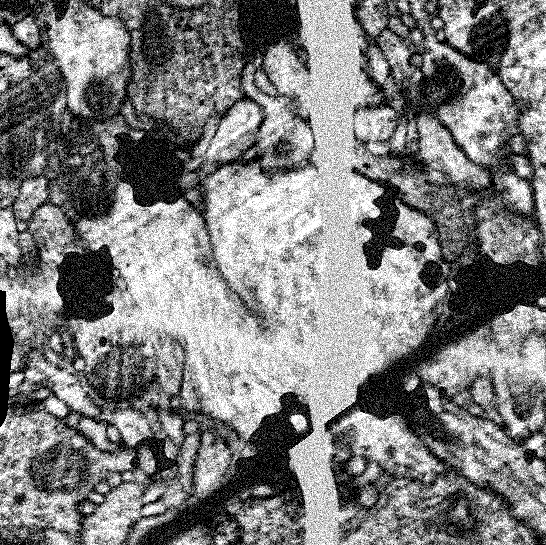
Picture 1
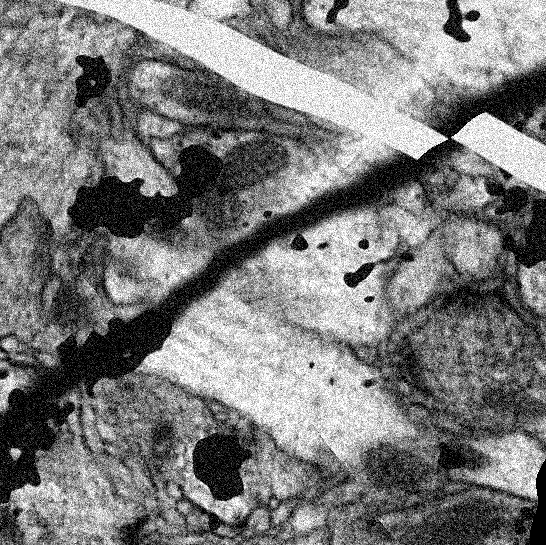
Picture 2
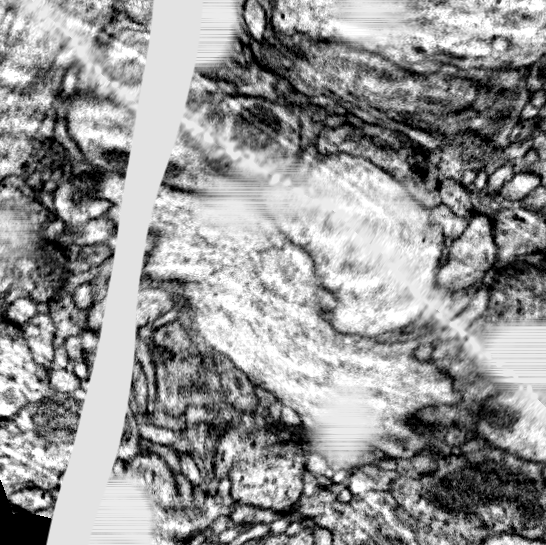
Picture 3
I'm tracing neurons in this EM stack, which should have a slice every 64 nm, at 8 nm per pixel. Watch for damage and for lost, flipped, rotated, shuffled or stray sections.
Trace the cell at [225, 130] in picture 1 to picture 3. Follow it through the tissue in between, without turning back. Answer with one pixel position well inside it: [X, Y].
[468, 258]

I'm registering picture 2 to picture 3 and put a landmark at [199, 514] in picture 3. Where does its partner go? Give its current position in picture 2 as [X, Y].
[147, 501]

